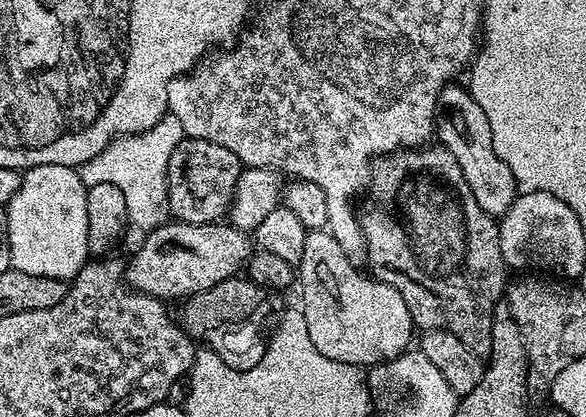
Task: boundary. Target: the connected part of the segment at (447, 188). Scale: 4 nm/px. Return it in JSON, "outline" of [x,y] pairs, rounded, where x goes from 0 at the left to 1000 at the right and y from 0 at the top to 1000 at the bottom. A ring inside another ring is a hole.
{"outline":[[[751,343],[708,357],[683,355],[642,388],[633,434],[638,446],[643,441],[664,453],[679,516],[691,520],[691,549],[657,511],[637,511],[630,532],[621,532],[623,592],[630,635],[637,643],[635,662],[674,688],[688,707],[713,791],[770,794],[770,803],[800,830],[812,856],[833,859],[841,748],[865,691],[865,638],[852,592],[850,532],[828,513],[817,487],[811,487],[811,468],[804,468],[804,448],[797,448],[797,429],[790,429],[790,410],[783,410],[776,372]]]}

